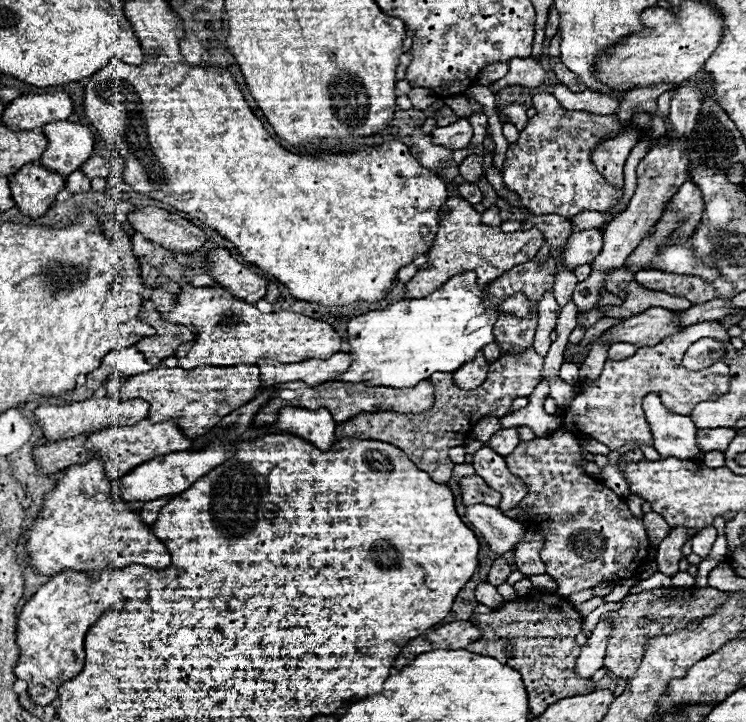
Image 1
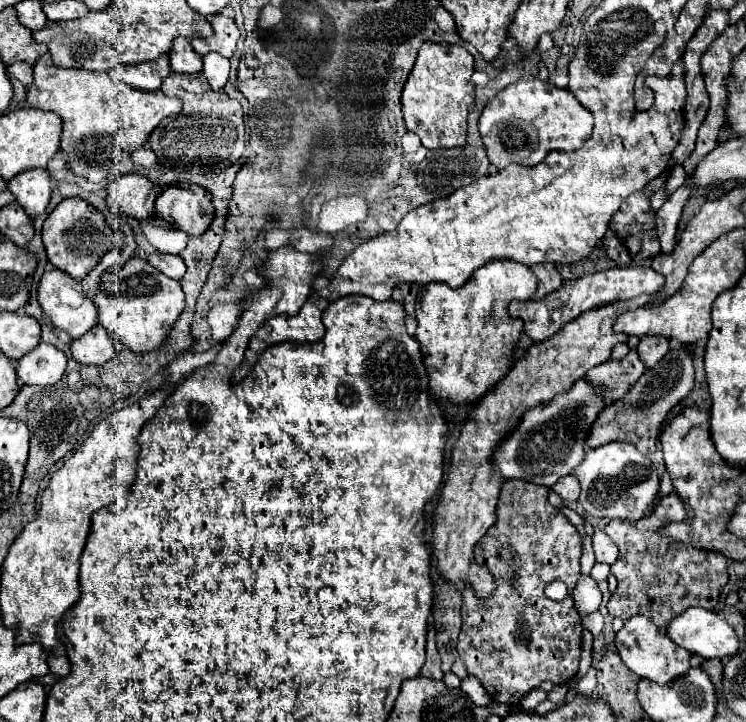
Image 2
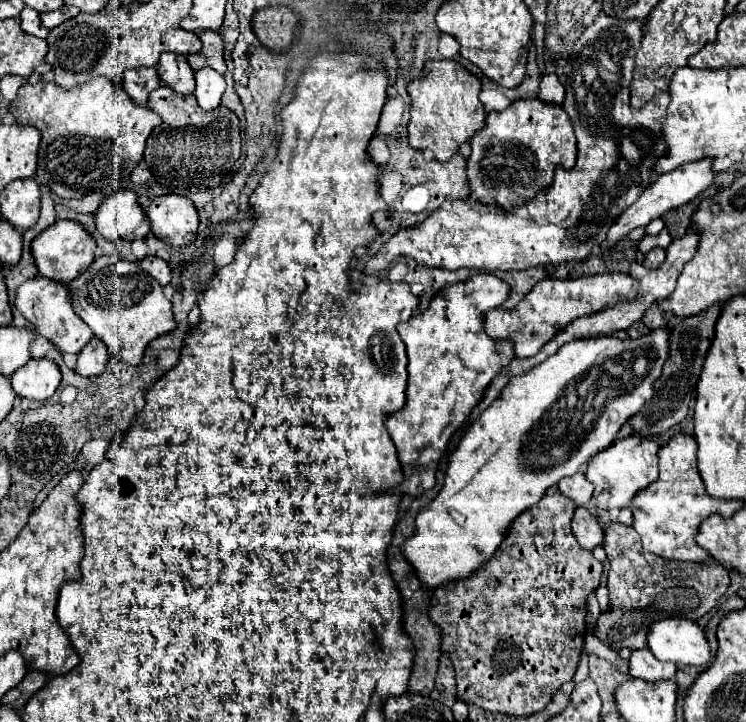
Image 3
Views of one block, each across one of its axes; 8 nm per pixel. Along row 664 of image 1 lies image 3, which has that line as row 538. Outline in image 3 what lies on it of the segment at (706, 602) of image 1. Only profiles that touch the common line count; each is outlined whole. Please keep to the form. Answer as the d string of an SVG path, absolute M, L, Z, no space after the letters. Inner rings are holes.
M616 520L608 526L604 534L604 546L610 560L610 610L606 614L600 614L594 636L606 646L618 644L630 650L646 648L648 626L656 618L678 616L698 620L716 606L716 602L730 584L728 570L724 570L724 566L720 566L718 562L664 562L664 558L656 558L656 554L644 552L638 534L630 526L622 526Z

